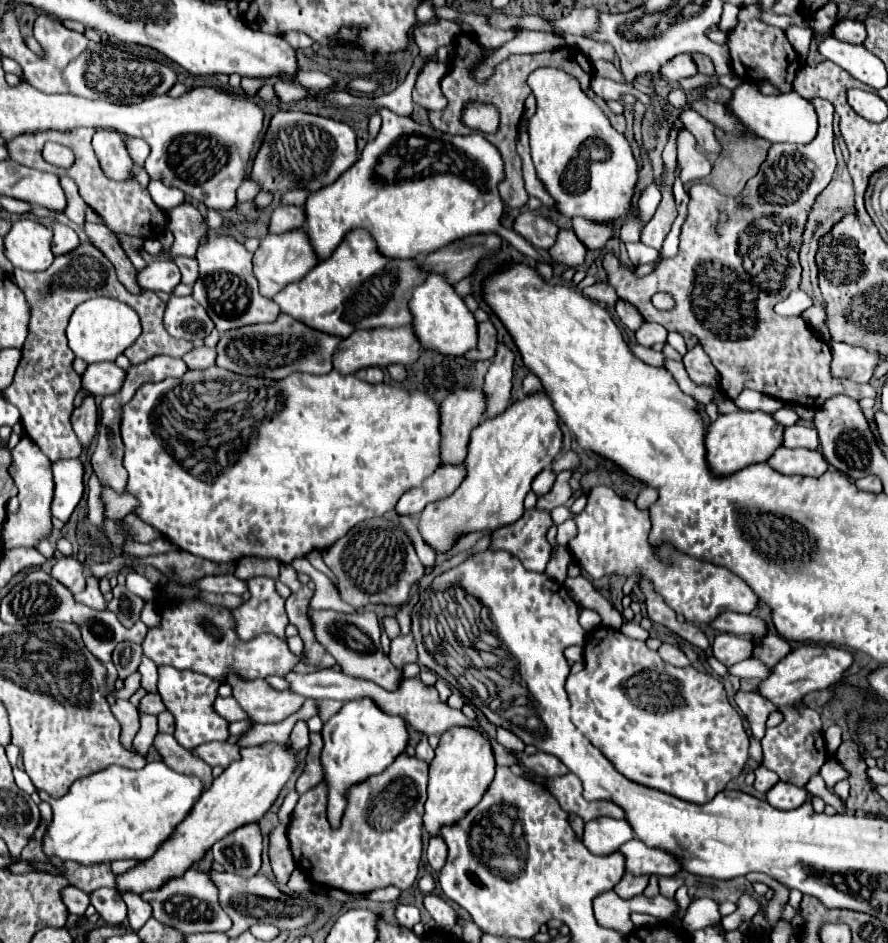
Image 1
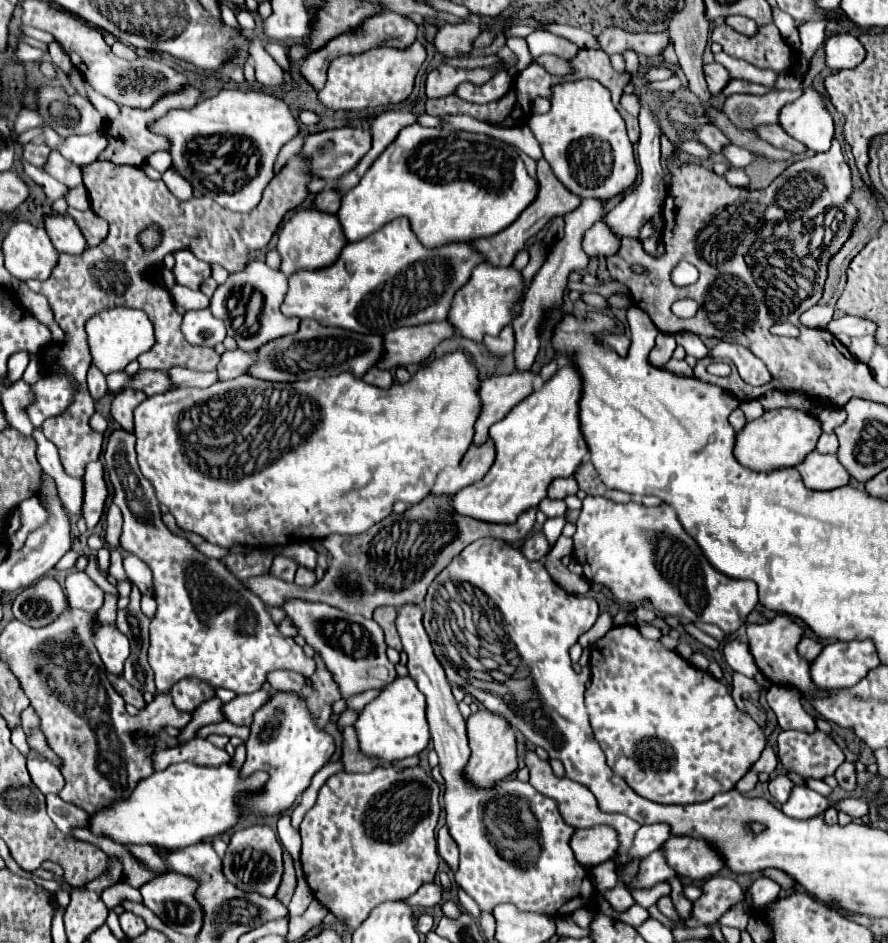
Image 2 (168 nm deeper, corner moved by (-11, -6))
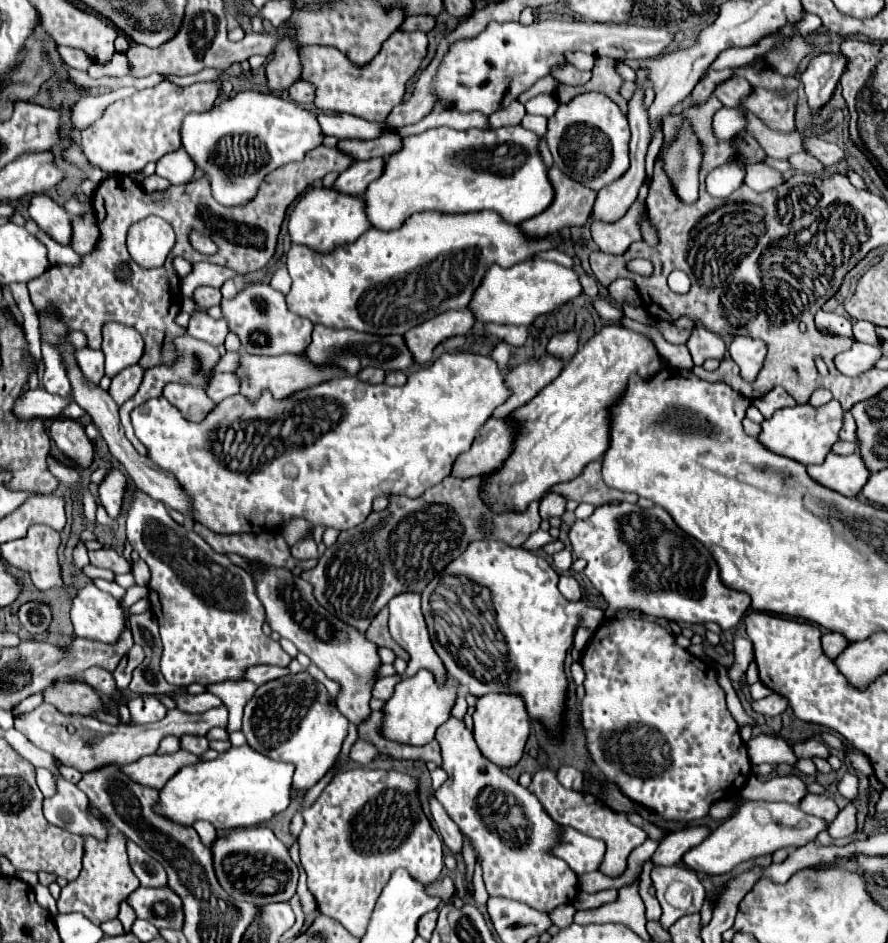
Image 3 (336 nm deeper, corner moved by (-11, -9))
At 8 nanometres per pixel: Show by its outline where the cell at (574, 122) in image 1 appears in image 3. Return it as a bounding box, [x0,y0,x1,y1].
[545,93,629,191]

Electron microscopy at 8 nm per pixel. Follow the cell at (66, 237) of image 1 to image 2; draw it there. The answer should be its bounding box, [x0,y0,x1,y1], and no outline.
[43,214,87,254]

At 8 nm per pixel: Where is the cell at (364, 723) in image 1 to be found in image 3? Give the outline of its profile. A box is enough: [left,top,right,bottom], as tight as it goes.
[381,671,455,747]

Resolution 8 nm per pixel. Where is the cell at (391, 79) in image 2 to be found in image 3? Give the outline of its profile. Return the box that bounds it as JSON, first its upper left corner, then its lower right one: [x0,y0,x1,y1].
[301,31,427,121]

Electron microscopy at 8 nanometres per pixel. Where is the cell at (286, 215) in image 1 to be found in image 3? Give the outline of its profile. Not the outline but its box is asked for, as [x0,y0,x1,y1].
[335,157,383,195]

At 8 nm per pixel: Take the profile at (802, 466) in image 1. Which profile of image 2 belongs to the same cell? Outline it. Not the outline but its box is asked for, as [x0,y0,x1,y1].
[797,452,851,490]

